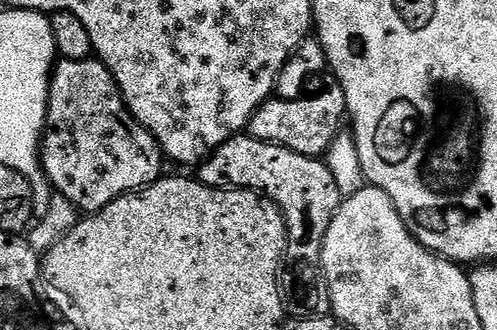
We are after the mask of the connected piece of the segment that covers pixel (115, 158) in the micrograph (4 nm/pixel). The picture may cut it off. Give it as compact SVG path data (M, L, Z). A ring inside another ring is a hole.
M99 59L57 60L52 70L52 82L48 85L48 114L40 146L40 164L44 166L49 185L59 196L61 193L74 208L81 209L81 214L97 213L122 194L146 189L153 181L160 180L160 161L162 154L159 143L154 135L150 135L150 131L146 131L146 127L132 118L116 80Z

